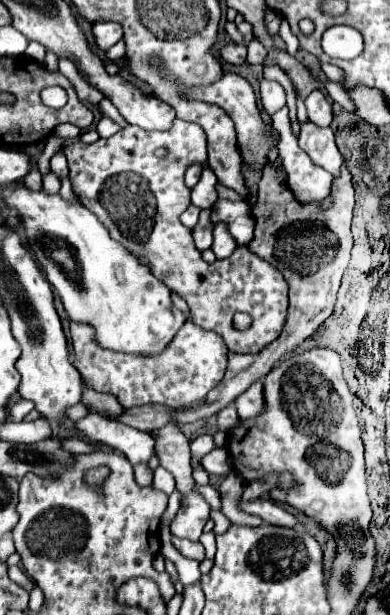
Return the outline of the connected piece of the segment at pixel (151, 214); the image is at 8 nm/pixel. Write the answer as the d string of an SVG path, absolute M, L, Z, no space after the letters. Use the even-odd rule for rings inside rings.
M175 119L169 131L143 131L141 127L127 125L113 137L97 139L91 145L83 141L71 141L65 147L65 157L69 161L69 181L71 181L73 193L81 199L81 203L91 213L97 215L97 219L107 227L109 235L115 241L119 241L127 251L137 255L137 259L145 263L157 279L161 279L171 291L175 291L179 297L187 301L189 315L201 329L215 331L217 335L221 335L227 349L233 353L259 353L263 347L267 347L281 335L285 327L287 309L289 309L287 281L283 279L281 271L277 271L265 259L257 257L249 249L249 245L239 245L229 259L223 259L223 261L217 259L215 263L205 263L193 243L191 229L187 229L179 221L179 215L191 205L191 191L183 181L185 169L191 163L205 165L205 159L207 159L207 139L205 139L205 131L199 125L187 123L181 119ZM157 147L167 147L169 151L167 159L155 157ZM239 311L249 313L253 319L251 327L245 331L239 331L237 327L233 327L233 315Z

